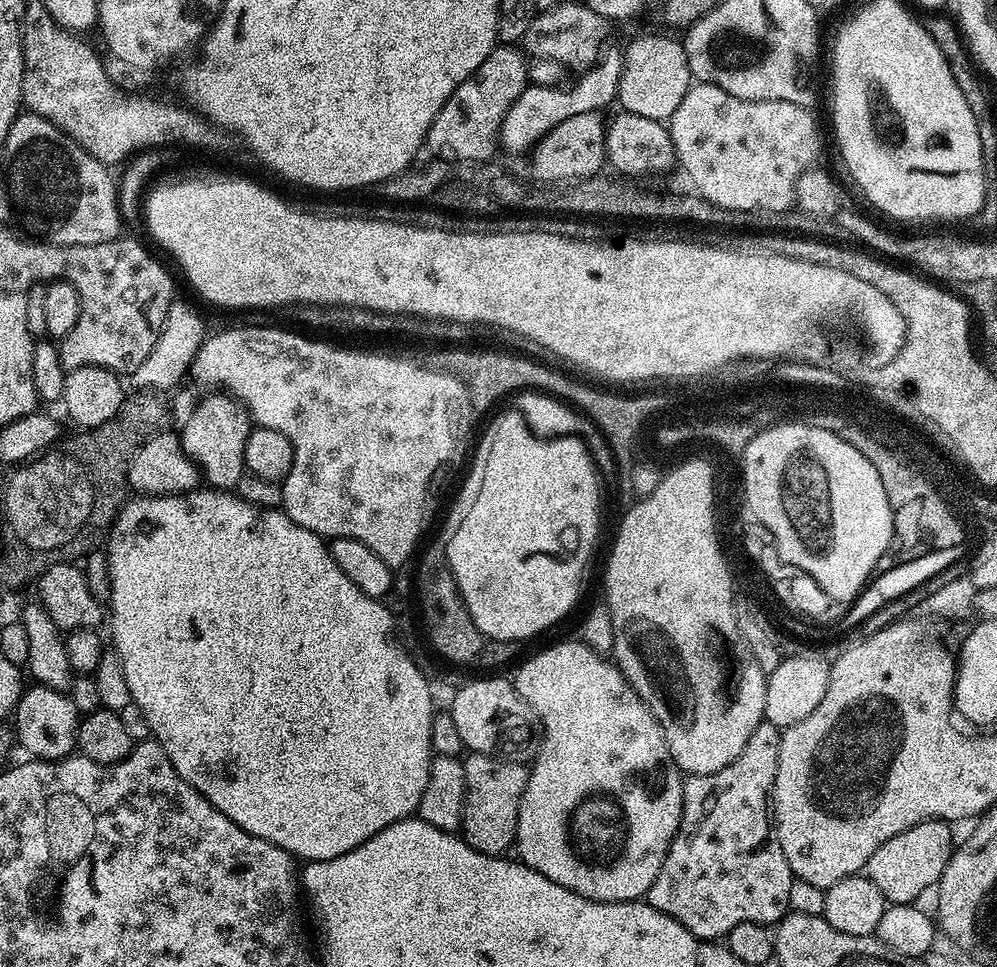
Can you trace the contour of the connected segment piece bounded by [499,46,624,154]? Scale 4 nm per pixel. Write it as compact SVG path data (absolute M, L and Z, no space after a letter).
M605 47L595 65L587 71L581 71L576 76L576 84L569 88L565 86L549 86L546 84L532 84L510 106L510 110L504 119L504 125L500 128L499 143L508 152L531 153L536 143L558 126L558 122L566 122L566 118L574 118L574 114L586 114L587 112L600 112L608 103L617 99L616 91L622 74L623 51L619 47Z

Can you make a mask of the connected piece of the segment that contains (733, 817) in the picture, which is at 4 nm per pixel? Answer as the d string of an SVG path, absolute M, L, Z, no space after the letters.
M761 720L758 726L754 726L754 734L750 734L750 742L746 742L746 746L742 746L742 754L738 754L738 758L734 758L734 762L730 762L730 766L722 766L722 770L718 770L714 774L688 776L684 781L680 825L675 838L672 839L672 845L668 848L666 858L662 862L660 873L656 875L654 882L648 888L646 903L654 906L654 910L662 910L662 914L670 914L670 918L682 922L682 926L686 926L686 930L690 930L690 934L694 934L700 940L719 941L721 938L727 937L728 932L734 930L734 926L738 926L738 922L758 922L765 926L772 926L782 917L787 916L790 911L788 903L790 902L790 886L794 877L786 862L786 854L782 854L782 842L778 842L778 834L772 818L772 795L778 774L781 731L781 728L774 726L770 721Z

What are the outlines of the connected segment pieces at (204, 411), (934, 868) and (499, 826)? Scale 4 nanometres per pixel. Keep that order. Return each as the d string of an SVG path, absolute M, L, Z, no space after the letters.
M227 394L205 396L208 397L189 414L184 429L179 429L180 445L184 453L196 463L205 485L217 490L232 490L246 471L246 438L253 430L254 421L236 397Z
M927 820L918 826L910 826L910 830L902 830L902 834L894 834L890 842L882 842L874 854L870 854L870 862L866 875L878 890L882 890L888 904L911 904L919 901L919 896L929 888L935 889L940 883L940 876L948 871L948 860L952 857L954 843L952 844L953 825L946 820Z
M473 752L463 757L466 770L466 802L464 803L464 822L462 838L474 850L487 856L504 856L507 848L511 849L516 843L516 823L518 822L518 806L522 802L522 794L526 790L528 773L527 763L511 758L484 756Z

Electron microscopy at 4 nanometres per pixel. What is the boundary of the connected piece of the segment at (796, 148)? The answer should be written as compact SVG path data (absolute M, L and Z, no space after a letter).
M696 82L686 90L686 98L682 98L678 110L674 110L672 119L667 121L666 127L670 138L674 142L676 164L679 167L684 167L684 172L688 175L689 182L696 187L693 188L695 195L714 202L714 206L722 206L726 210L734 210L735 212L786 212L796 203L796 183L798 178L805 170L813 167L819 161L816 159L820 156L820 128L816 125L815 118L808 111L809 109L805 105L795 104L794 102L743 100L734 94L726 94L726 90L722 90L722 86Z

